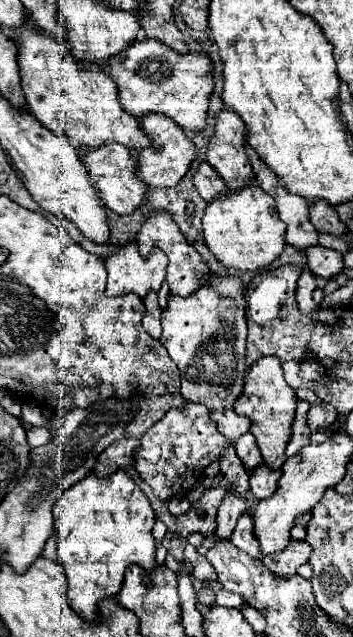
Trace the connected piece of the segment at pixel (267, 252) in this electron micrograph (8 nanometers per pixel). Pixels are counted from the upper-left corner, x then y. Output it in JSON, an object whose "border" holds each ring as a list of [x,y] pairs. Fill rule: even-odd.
{"border":[[[256,184],[228,190],[226,194],[216,196],[206,206],[202,224],[206,246],[224,266],[234,266],[240,270],[264,268],[272,264],[284,250],[286,226],[278,218],[274,198]]]}

